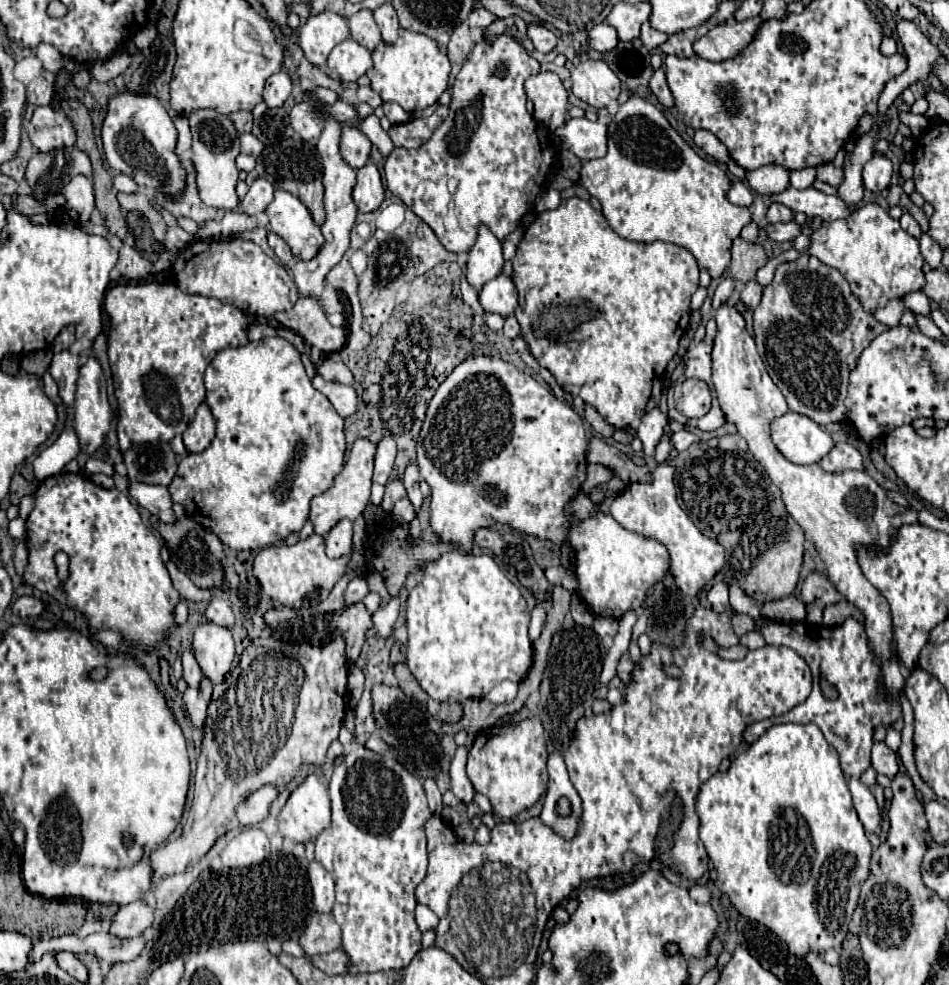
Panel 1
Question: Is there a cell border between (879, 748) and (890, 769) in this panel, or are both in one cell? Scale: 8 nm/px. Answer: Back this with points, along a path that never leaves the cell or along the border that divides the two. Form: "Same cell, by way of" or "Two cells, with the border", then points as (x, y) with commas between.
Same cell, by way of (884, 769)

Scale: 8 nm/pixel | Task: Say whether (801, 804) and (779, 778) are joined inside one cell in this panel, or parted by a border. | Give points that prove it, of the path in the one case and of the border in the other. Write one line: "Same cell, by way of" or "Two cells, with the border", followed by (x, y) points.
Same cell, by way of (792, 801)

